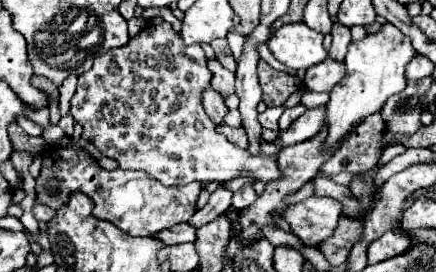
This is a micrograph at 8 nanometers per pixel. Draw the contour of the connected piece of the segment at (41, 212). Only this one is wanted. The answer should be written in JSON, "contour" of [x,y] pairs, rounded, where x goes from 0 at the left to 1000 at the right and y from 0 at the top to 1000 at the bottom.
{"contour":[[[80,735],[76,757],[76,783],[87,813],[101,813],[101,820],[124,798],[124,768],[115,768],[110,754],[101,754],[101,746],[92,746],[92,739],[85,735]]]}

